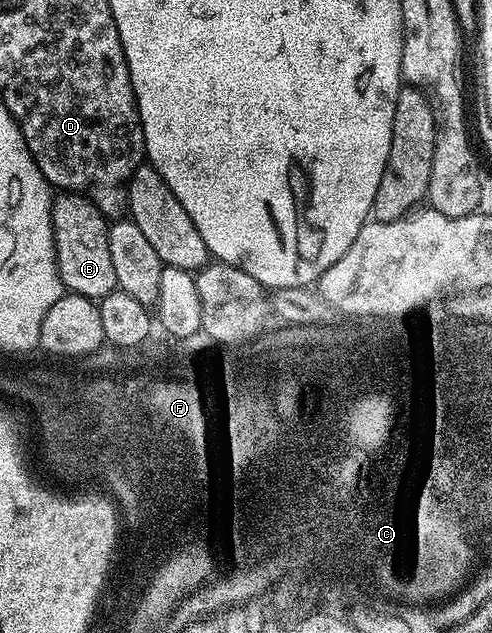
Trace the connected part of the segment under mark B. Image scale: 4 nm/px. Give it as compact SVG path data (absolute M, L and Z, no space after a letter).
M67 191L54 197L52 226L56 262L63 289L69 290L75 296L86 296L95 302L112 294L118 284L115 267L112 266L111 251L108 250L111 225L102 211L86 196Z

